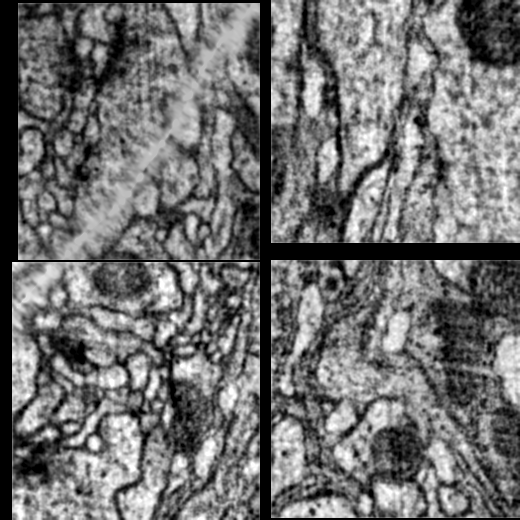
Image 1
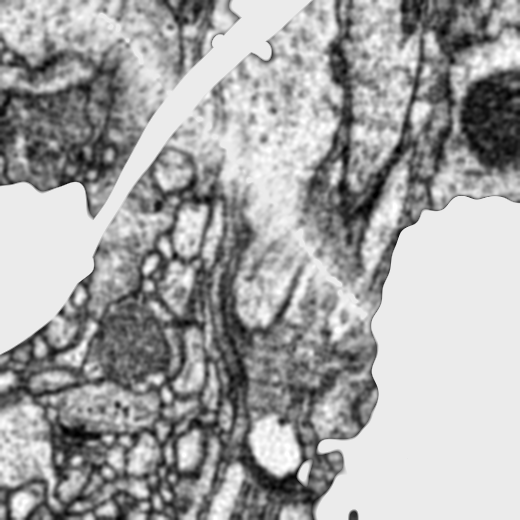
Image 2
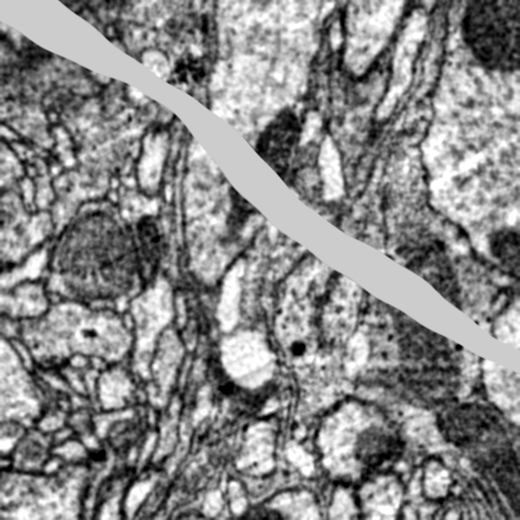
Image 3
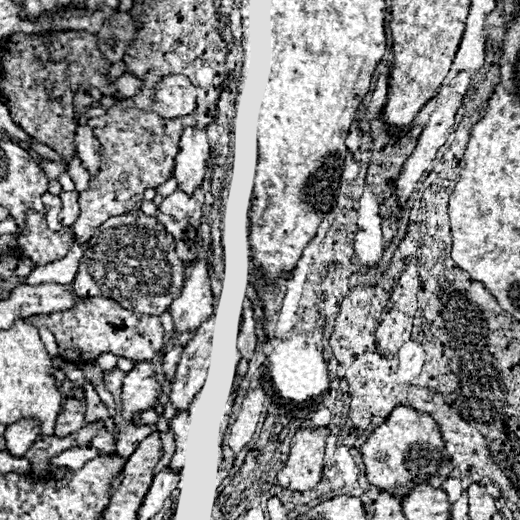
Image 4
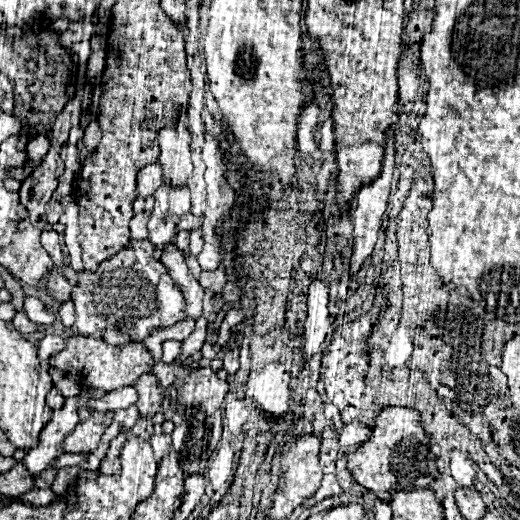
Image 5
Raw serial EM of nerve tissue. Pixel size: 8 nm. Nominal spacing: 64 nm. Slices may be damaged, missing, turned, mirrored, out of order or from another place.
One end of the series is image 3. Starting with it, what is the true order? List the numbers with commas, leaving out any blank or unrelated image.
3, 4, 2, 5, 1

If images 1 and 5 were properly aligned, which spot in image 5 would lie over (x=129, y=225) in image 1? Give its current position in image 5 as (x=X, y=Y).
(x=124, y=246)

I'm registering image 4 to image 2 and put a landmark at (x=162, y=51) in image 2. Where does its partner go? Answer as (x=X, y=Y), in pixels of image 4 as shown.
(x=196, y=2)

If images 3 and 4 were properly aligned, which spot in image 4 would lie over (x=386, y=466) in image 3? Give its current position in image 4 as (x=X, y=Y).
(x=434, y=483)

